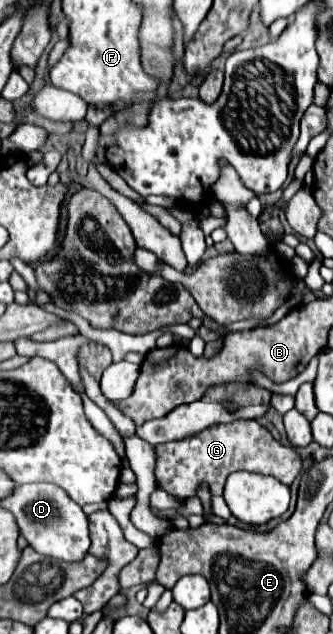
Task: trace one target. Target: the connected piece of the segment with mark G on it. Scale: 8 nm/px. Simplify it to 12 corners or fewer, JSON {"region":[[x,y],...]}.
{"region":[[257,421],[155,449],[157,487],[185,501],[253,471],[291,485],[301,457]]}

